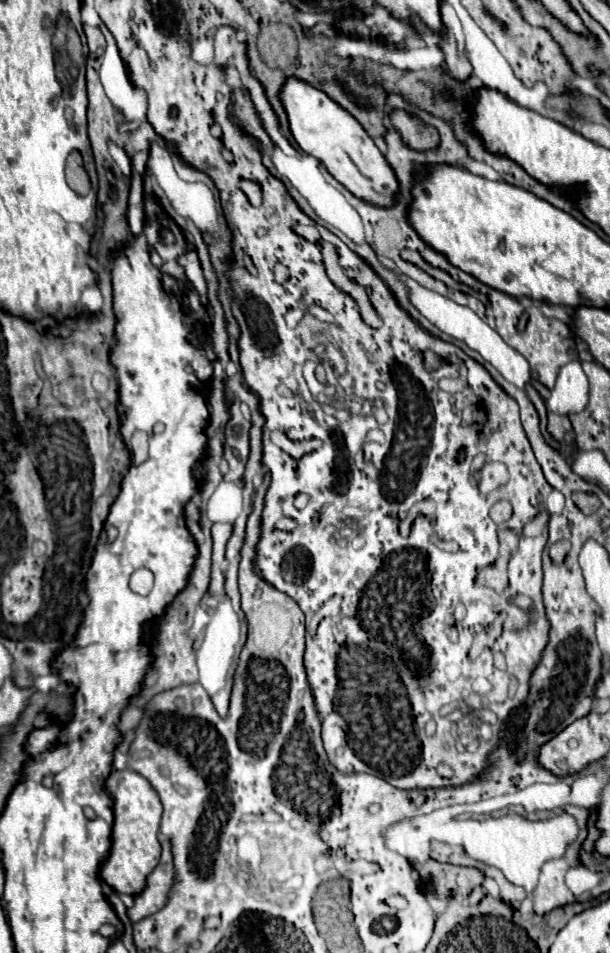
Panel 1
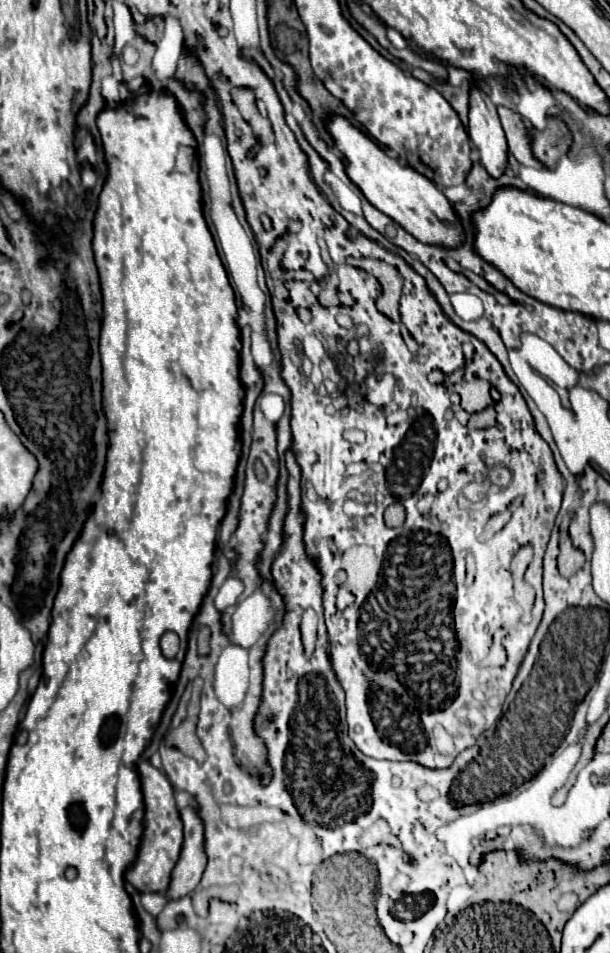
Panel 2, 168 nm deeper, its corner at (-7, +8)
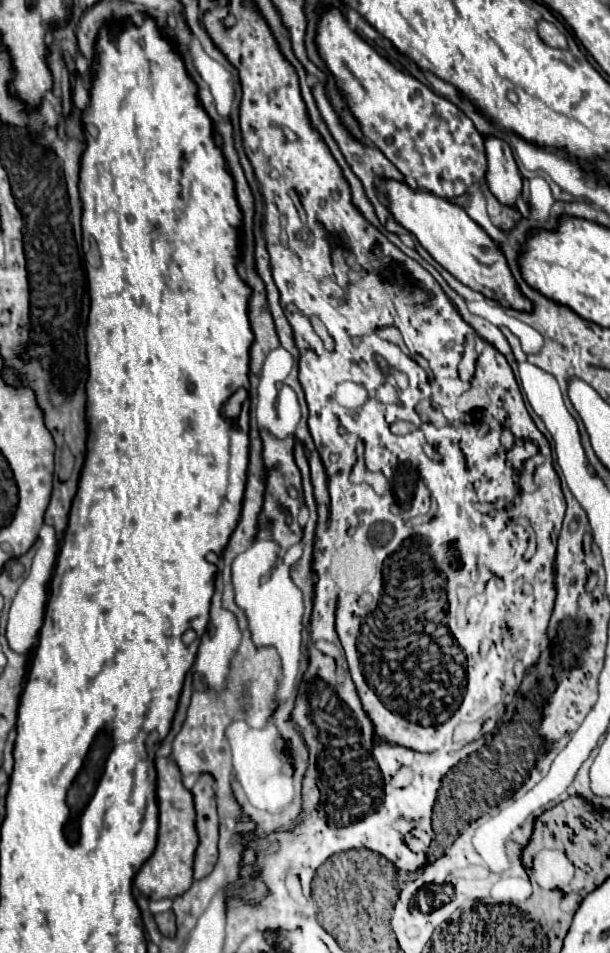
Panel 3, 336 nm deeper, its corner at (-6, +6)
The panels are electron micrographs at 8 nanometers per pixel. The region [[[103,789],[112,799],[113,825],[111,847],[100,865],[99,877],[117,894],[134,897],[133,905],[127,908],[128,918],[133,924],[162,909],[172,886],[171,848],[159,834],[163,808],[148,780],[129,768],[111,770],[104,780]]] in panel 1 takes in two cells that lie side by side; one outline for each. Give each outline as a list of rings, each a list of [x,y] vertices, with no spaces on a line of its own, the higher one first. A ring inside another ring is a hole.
[[[129,768],[122,771],[111,770],[104,780],[103,789],[112,799],[113,825],[111,847],[105,861],[100,865],[99,877],[117,894],[134,896],[142,891],[147,875],[156,868],[160,860],[162,804],[148,780]]]
[[[160,839],[161,856],[156,868],[152,870],[146,879],[146,884],[140,893],[136,893],[133,905],[127,908],[128,918],[131,923],[136,923],[162,909],[167,900],[169,889],[173,879],[173,858],[169,842]]]

